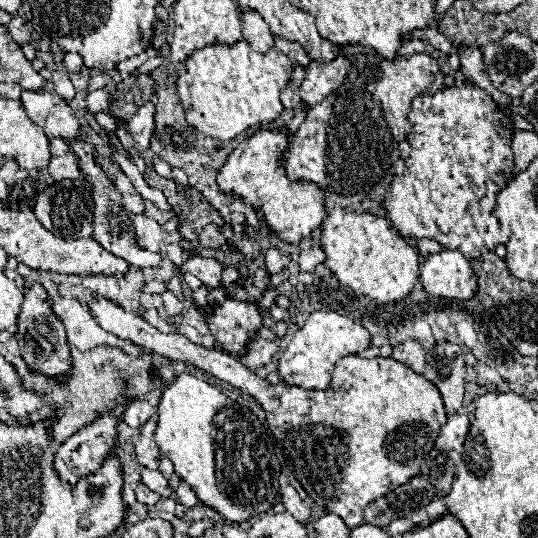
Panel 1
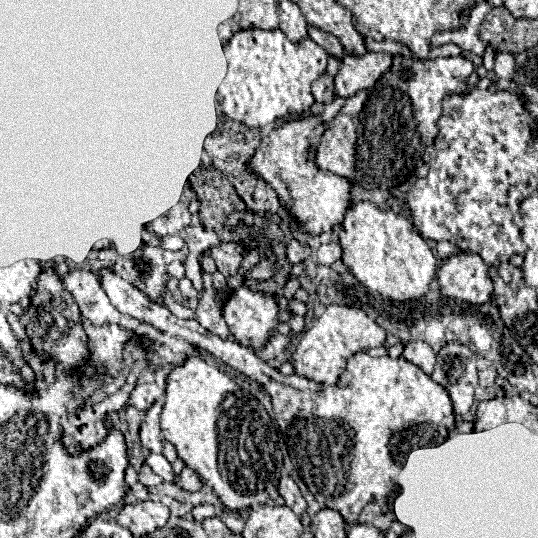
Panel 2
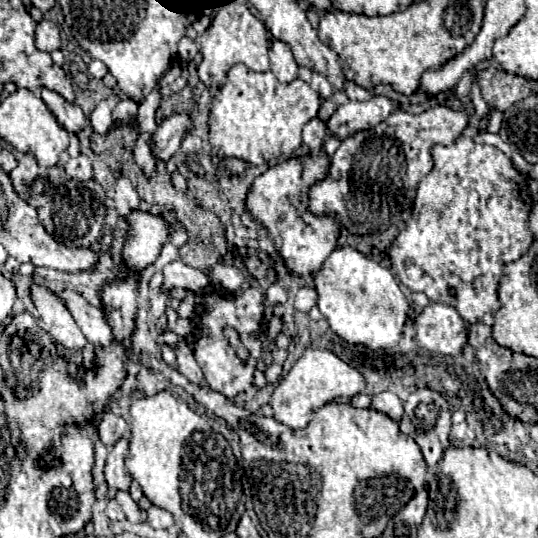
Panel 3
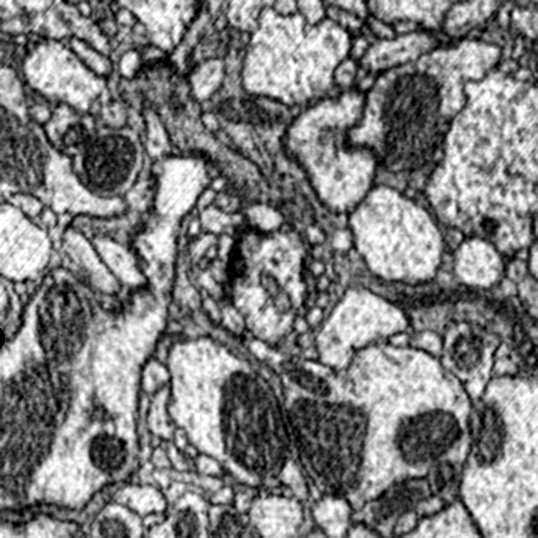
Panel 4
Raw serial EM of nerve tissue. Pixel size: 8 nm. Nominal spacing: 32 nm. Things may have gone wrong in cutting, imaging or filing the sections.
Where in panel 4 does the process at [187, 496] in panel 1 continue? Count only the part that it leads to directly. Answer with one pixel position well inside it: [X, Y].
[208, 467]

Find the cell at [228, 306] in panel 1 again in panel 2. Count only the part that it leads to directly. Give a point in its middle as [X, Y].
[252, 317]

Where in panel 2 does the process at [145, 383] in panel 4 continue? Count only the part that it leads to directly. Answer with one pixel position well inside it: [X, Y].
[145, 395]

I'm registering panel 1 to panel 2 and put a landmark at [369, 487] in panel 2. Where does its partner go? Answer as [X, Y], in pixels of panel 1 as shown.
[368, 489]

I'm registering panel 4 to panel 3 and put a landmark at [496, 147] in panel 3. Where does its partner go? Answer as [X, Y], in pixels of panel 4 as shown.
[527, 81]

